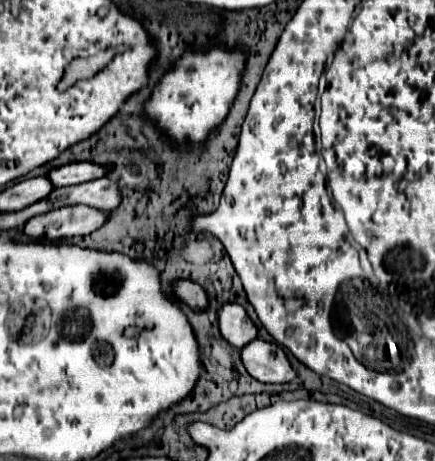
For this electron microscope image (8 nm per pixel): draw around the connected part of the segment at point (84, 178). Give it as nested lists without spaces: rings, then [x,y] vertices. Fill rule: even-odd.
[[[71,162],[59,168],[53,168],[47,178],[51,180],[53,188],[63,188],[63,186],[75,186],[75,184],[83,184],[95,178],[105,176],[103,166],[95,166],[91,162]]]

